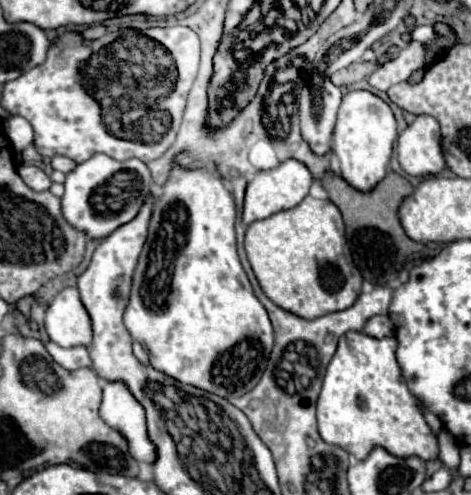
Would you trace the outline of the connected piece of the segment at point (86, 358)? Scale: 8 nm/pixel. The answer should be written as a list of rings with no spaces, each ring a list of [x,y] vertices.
[[[48,342],[46,344],[46,350],[54,358],[54,362],[58,362],[66,370],[78,370],[78,368],[84,368],[84,366],[92,366],[88,348],[84,348],[84,346],[62,348],[56,342]]]

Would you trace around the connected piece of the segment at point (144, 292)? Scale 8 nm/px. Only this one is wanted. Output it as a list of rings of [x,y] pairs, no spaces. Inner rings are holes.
[[[172,166],[164,192],[154,202],[148,238],[140,252],[132,276],[130,302],[124,310],[124,326],[134,340],[148,348],[150,364],[156,370],[222,398],[236,398],[250,392],[262,378],[274,346],[270,318],[254,296],[236,252],[234,220],[234,196],[214,170]]]

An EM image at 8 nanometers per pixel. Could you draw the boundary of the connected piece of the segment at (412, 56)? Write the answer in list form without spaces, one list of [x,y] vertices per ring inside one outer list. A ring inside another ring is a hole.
[[[412,40],[410,46],[398,54],[398,58],[388,60],[386,64],[382,64],[382,66],[368,78],[368,82],[370,82],[374,88],[386,92],[392,84],[406,82],[406,80],[412,76],[412,72],[416,72],[418,68],[424,68],[424,58],[426,58],[426,54],[424,54],[424,50],[422,50],[422,44],[416,42],[416,40]]]

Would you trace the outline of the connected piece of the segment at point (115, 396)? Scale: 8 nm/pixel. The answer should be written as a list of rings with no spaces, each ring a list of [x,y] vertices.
[[[104,382],[100,418],[126,438],[134,460],[146,464],[156,462],[156,446],[148,438],[144,406],[132,396],[124,382]]]

